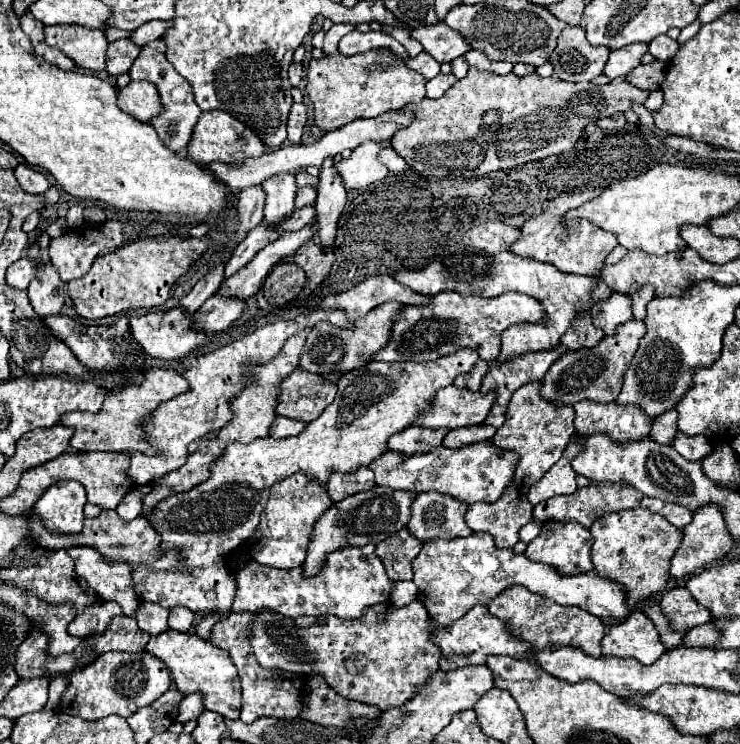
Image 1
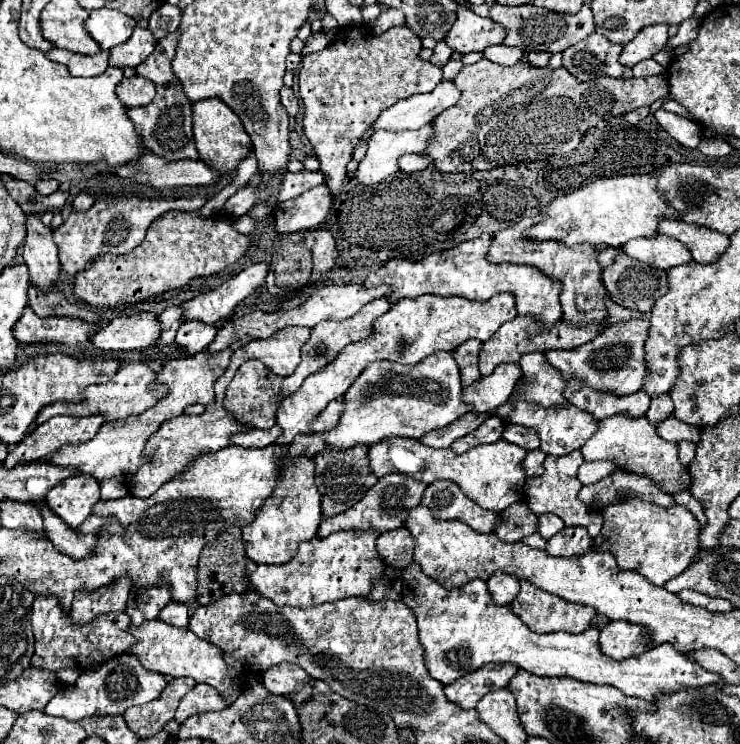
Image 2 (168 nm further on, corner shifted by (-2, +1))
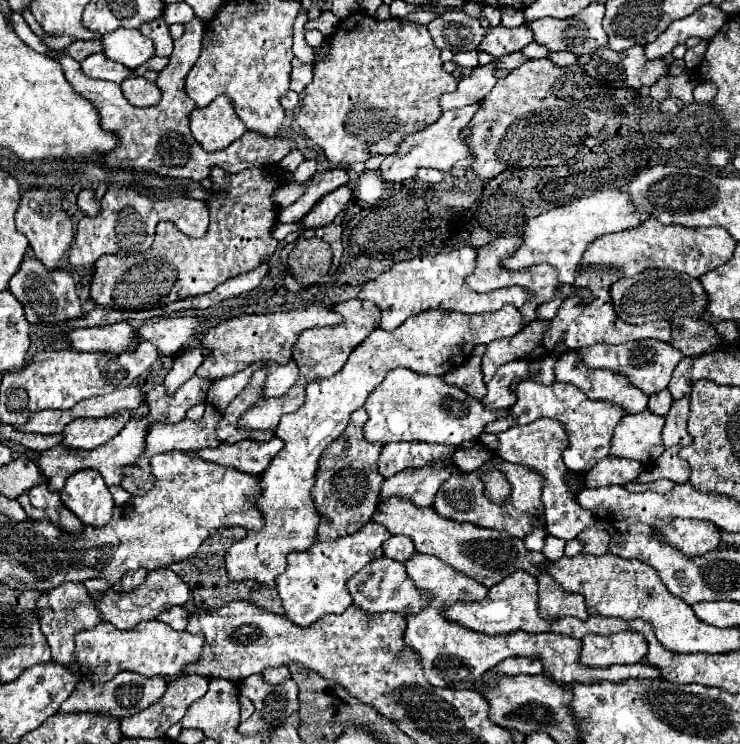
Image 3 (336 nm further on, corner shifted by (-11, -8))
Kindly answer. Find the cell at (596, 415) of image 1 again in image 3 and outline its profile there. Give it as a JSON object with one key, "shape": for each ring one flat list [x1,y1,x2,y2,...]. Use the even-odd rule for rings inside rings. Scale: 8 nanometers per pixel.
{"shape":[[568,350,566,354,562,354,556,360,556,364,554,364,554,378,558,382,570,382,570,384,578,386,592,400,606,400,606,402,618,404,618,406,626,408,628,414,642,412,644,408,648,408,648,396,640,388,632,386,628,382,628,378,624,378,622,374,616,374,612,370,594,370,594,368,588,368,586,364,580,362,580,356,574,350]]}

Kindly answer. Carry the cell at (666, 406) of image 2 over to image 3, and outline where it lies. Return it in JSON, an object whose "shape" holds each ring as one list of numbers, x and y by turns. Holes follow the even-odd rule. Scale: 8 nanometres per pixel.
{"shape":[[660,390,656,394,652,394,648,398,648,410,652,414,660,414,660,416,666,416,668,410,672,406,672,394,668,390]]}

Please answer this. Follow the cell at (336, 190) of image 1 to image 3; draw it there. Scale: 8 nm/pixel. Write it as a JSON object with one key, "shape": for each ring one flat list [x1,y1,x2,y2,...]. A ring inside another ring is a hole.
{"shape":[[354,12,340,20,328,44,328,54,314,64,314,78,304,90,296,122,304,134,324,150,332,166,366,162,374,154,396,154,400,142,408,134,424,130,442,116,440,96,454,92,458,86,454,74,448,74,442,68,444,62,440,60,440,50,434,46,428,28,416,22,402,22,398,18,378,20,374,16]]}

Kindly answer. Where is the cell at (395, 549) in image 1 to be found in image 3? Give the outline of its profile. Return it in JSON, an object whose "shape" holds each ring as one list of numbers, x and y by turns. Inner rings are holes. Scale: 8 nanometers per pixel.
{"shape":[[390,536,390,538,382,544,382,550,384,550,384,556,388,556,388,558,392,558,392,560,398,560,398,562,406,562,416,548,412,546,412,540,410,540,410,538]]}

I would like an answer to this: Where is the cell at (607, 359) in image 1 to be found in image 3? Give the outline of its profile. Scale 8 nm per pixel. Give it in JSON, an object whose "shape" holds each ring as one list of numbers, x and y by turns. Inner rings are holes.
{"shape":[[636,340,636,342,628,342,628,344,618,344,618,346,594,344,594,346,580,350,578,354,586,366,606,368,606,370,624,374,634,386,638,386,648,396,668,388,668,382,672,378,676,364,684,358,684,354,678,348,674,348,672,344,660,342,660,340]]}

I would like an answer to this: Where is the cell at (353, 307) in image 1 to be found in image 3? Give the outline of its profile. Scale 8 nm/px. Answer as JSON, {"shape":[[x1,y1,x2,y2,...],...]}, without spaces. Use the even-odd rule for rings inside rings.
{"shape":[[312,304,306,308,298,308,298,310,288,310,288,312,252,314,252,316,224,320,202,334,202,340,198,346,208,350,208,354,206,354,204,362,200,364,200,368,196,370,196,376,214,382,214,380,230,376,234,372,240,372,240,370,252,366,254,362,288,364,290,356,292,356,292,344,304,330,314,328,314,326,332,326,332,324,340,324,340,322,342,322,342,318,322,304]]}

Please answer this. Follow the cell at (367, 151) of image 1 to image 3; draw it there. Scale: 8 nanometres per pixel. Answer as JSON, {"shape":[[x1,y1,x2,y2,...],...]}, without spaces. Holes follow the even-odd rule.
{"shape":[[480,102,470,104,468,108,456,108,456,110,448,110,442,114,442,118,438,122,434,122,432,126,428,126,428,130,420,132,420,134,410,134,402,144,400,150,396,154,386,156,386,160,380,166,382,178,386,182,402,182,408,180,412,176,416,176,418,168,436,168,436,170,450,170,460,158,472,156,468,140,462,138,462,132,468,128,472,116,478,112]]}

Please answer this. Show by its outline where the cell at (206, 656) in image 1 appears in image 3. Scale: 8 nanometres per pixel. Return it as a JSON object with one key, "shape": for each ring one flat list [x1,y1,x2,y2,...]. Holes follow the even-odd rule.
{"shape":[[158,620,142,622,134,630,118,630,108,622,100,622,90,630,78,632,74,636,74,644,76,644,74,660,66,668,82,680,108,682,122,670,138,672,148,678,152,676,176,678,184,674,184,666,200,658,200,650,204,646,204,634,192,634,186,630,176,632]]}

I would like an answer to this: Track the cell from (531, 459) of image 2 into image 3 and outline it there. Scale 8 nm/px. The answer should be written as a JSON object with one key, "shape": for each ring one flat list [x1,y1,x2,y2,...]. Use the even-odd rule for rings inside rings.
{"shape":[[498,456,490,458,488,462,484,462,480,466,480,470,474,470,470,474,452,474,440,486,436,500,434,500,434,510,444,518,452,518,458,522,472,522,472,524,484,526,484,528,504,530,504,532,508,532,520,540,524,540,532,530,546,526,544,506,540,502,540,476,532,474,532,470,516,468,510,462,502,462],[492,464,494,464,494,468,500,468,500,472,504,472,504,476,508,476,508,480,514,480,514,494,504,504,494,504,484,494,484,482,480,476,484,470,488,470,488,466,492,468]]}

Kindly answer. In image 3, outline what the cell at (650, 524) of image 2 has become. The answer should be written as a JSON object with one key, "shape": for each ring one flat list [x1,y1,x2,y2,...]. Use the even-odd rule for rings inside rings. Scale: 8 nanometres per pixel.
{"shape":[[676,520,672,526,654,526,662,538,682,550,686,556,706,554,720,544,720,530,706,520]]}

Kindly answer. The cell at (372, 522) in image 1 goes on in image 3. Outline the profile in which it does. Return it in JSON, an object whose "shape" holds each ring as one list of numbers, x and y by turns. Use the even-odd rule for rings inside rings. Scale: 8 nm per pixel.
{"shape":[[434,460,430,466,426,468,418,468,418,470,404,470,388,480,384,480,382,484,382,498,388,498,388,496,404,496,404,498,410,498,416,506,432,506,434,502,434,496,440,488,440,484,444,480,448,480,450,472,446,470,448,468,448,460]]}

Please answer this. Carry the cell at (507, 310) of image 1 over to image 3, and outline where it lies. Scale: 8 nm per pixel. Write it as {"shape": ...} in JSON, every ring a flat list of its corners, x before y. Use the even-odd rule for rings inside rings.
{"shape":[[506,304,496,312,484,312,484,314,458,314,458,312,446,312,446,310,426,310,418,316,408,318,404,324,400,324,396,330,374,330,348,358,348,362,344,364,344,370,340,370,338,374,324,378,324,380,314,380,308,382,306,388,306,402,302,404,300,410,284,416,276,428,276,436,284,442,284,448,276,454,276,458,270,462,270,466,260,474,260,496,256,498,256,508,262,512,264,516,264,528,260,532,248,530,246,538,232,544,226,550,226,572,228,578,232,582,242,582,242,580,252,580,256,582,260,588,276,588,276,578,284,572,286,568,286,556,290,552,304,552,306,548,310,548,316,542,316,522,320,522,320,518,316,518,316,510,312,510,312,498,310,498,310,490,312,490,312,476,316,474,316,466,318,460,324,452,324,448,336,440,344,428,348,426,350,414,358,408,364,406,366,396,384,380,384,376,394,370,394,368,408,368,416,374,434,374,434,376,442,376,448,370,460,366,460,354,462,356,470,356,472,350,478,344,488,344,492,340,500,340,500,338,510,338,514,334,518,334,522,330,524,322,522,316,518,312,516,306]]}

